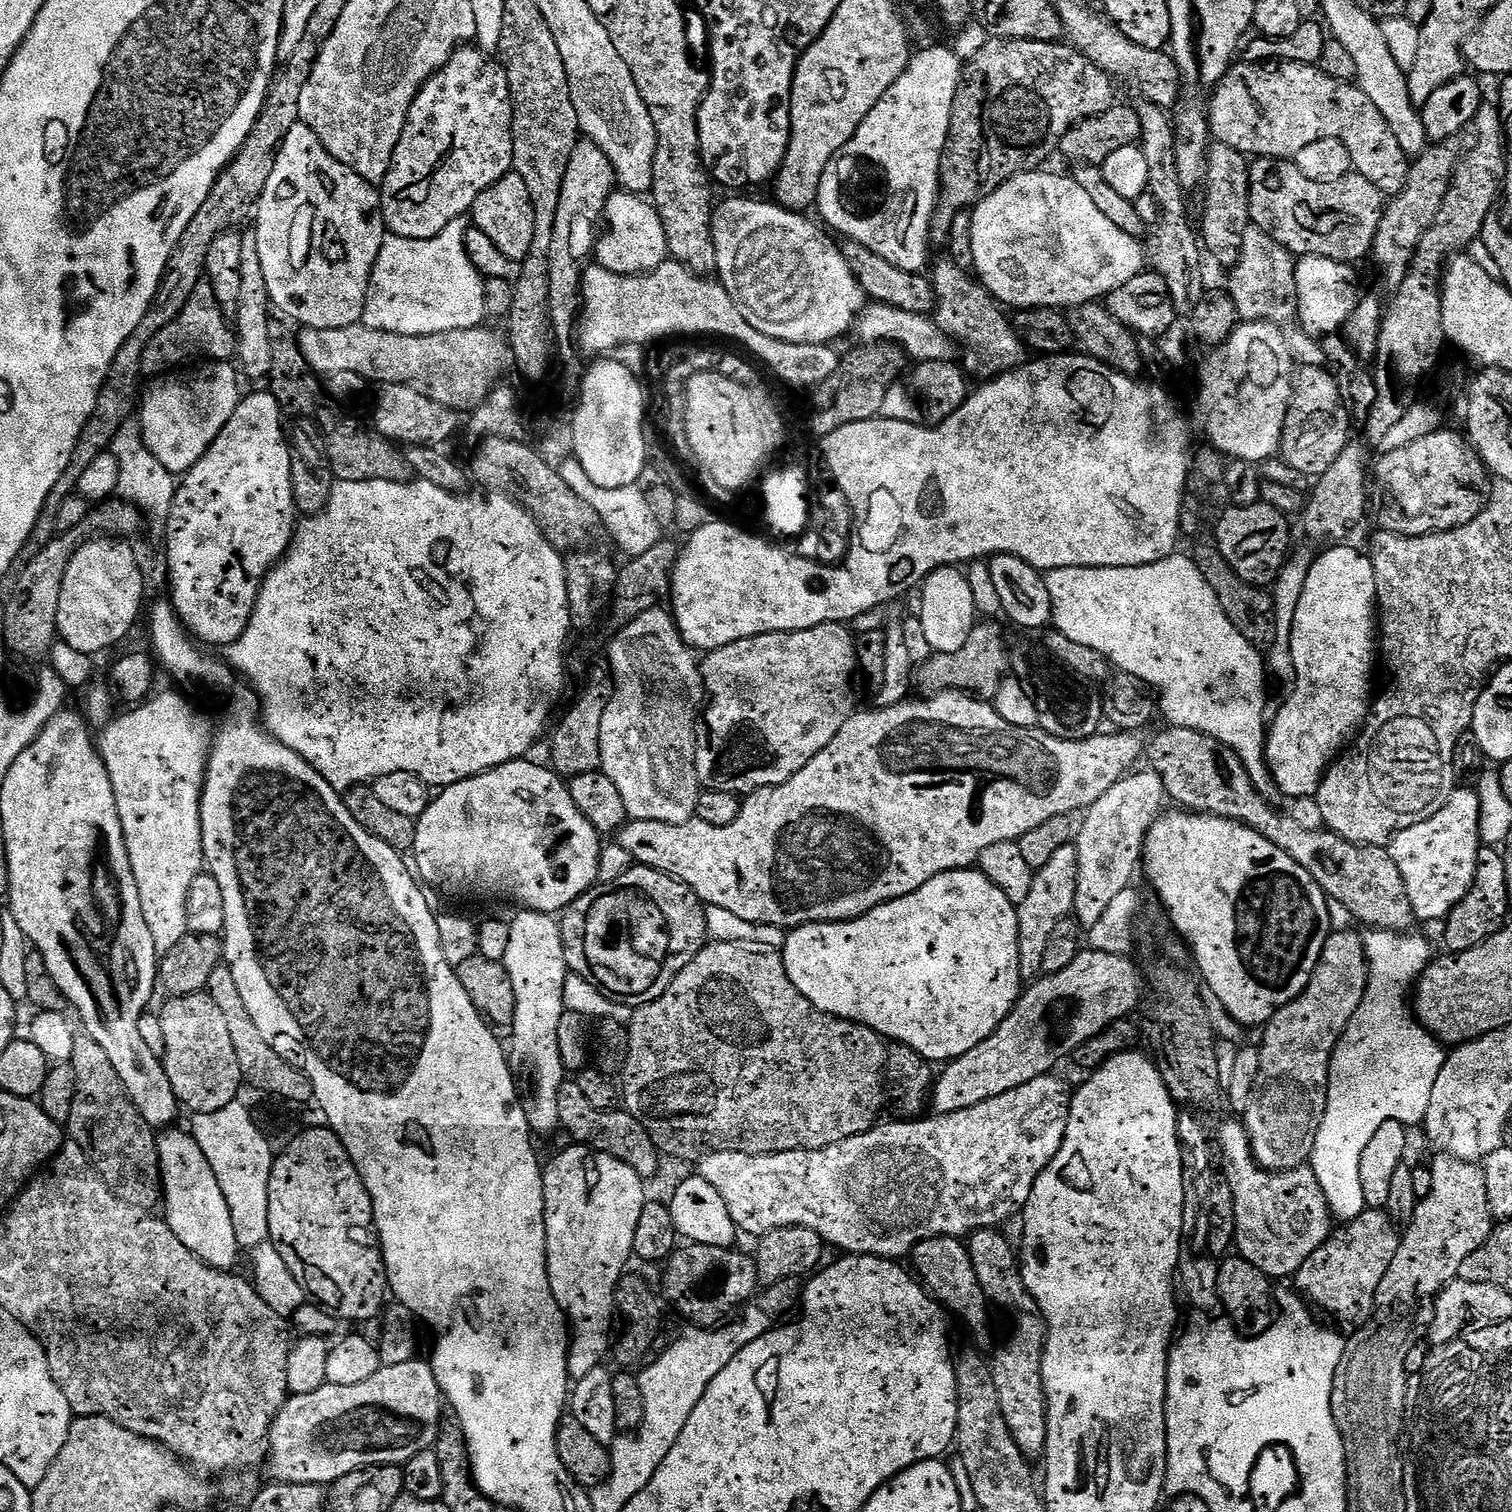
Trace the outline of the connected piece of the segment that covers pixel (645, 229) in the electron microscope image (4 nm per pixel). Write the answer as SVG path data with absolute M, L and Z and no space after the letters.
M623 190L613 192L604 208L606 230L599 235L594 249L594 260L614 274L638 276L653 272L659 264L669 259L665 228L651 203L637 193Z

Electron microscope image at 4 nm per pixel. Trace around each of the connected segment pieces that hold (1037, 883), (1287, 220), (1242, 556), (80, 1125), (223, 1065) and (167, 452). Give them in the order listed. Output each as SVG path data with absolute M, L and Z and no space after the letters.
M1075 843L1062 846L1050 857L1046 866L1035 869L1030 886L1030 895L1016 910L1018 914L1018 966L1020 978L1032 982L1042 973L1042 957L1048 939L1058 922L1073 915L1074 894L1078 890L1078 850Z
M1256 158L1248 169L1250 174L1251 223L1260 227L1259 231L1269 240L1280 243L1296 258L1301 256L1321 256L1334 258L1343 264L1355 265L1356 260L1367 257L1372 251L1372 243L1378 234L1386 197L1367 178L1349 174L1338 178L1338 182L1310 182L1302 170L1292 160Z
M1263 502L1241 508L1232 506L1229 509L1216 524L1214 543L1234 574L1238 574L1238 578L1248 584L1255 584L1261 590L1267 589L1289 558L1292 540L1294 541L1293 525L1289 517Z
M86 1034L77 1035L70 1063L76 1075L76 1101L74 1110L70 1110L70 1118L66 1125L70 1136L72 1131L71 1139L78 1146L82 1146L82 1150L95 1166L97 1174L103 1178L115 1196L122 1198L122 1202L144 1212L159 1209L164 1199L164 1179L156 1145L157 1133L146 1122L146 1118L138 1114L134 1102L126 1094L126 1086L122 1086L122 1078L118 1078L118 1070L114 1070L106 1050L102 1050L102 1046L94 1042L94 1038Z
M203 991L165 1001L164 1009L158 1012L166 1034L166 1054L162 1059L177 1101L183 1107L185 1104L192 1114L214 1114L214 1110L237 1103L239 1096L236 1095L245 1079L242 1066L238 1066L238 1053L234 1051L230 1030L214 998Z
M200 362L187 370L153 379L149 388L147 385L138 408L138 423L146 446L166 470L187 474L209 452L226 422L230 422L242 399L242 376L232 366L228 362Z

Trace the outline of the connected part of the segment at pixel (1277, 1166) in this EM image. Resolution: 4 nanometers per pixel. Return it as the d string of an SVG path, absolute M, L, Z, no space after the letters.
M1355 931L1333 932L1303 994L1294 998L1294 1002L1282 1006L1282 1010L1278 1010L1274 1018L1263 1025L1264 1041L1258 1044L1258 1078L1254 1082L1250 1106L1242 1114L1242 1123L1250 1138L1252 1158L1265 1172L1289 1172L1305 1167L1312 1159L1314 1138L1318 1138L1318 1126L1322 1126L1322 1118L1326 1114L1332 1055L1350 1018L1354 1018L1354 1010L1358 1010L1368 985L1368 959L1364 953L1364 942L1356 935Z

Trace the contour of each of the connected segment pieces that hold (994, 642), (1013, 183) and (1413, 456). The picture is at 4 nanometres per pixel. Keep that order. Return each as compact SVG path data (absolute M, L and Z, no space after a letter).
M980 622L975 625L970 638L957 653L935 653L924 664L919 665L914 680L921 697L941 696L943 692L962 692L977 700L995 701L998 686L1006 679L1006 644L1000 637L996 622Z
M1048 170L1023 172L1014 178L1010 178L1005 184L998 186L998 190L994 190L994 194L990 194L990 198L986 198L981 204L977 204L975 208L971 209L972 242L974 262L976 263L975 275L994 299L1009 309L1011 309L1010 307L1014 308L1013 310L1033 308L1071 310L1080 307L1082 304L1103 301L1111 292L1118 290L1118 286L1130 282L1130 278L1134 278L1139 272L1145 271L1146 252L1144 256L1144 248L1140 245L1141 241L1137 237L1126 234L1126 230L1118 230L1118 226L1114 226L1114 222L1110 222L1110 218L1102 215L1098 206L1094 206L1094 201L1086 195L1086 190L1082 190L1082 186L1078 186L1075 178L1071 175L1055 176L1052 172L1044 171Z
M1437 430L1426 434L1426 438L1418 438L1418 442L1410 442L1410 446L1402 446L1393 452L1384 452L1381 460L1376 466L1376 492L1380 495L1380 525L1379 527L1385 532L1393 532L1399 536L1428 536L1432 532L1449 532L1458 526L1466 526L1470 522L1474 522L1474 518L1478 518L1478 514L1482 514L1482 510L1488 507L1488 498L1490 495L1490 473L1484 467L1484 461L1480 455L1476 453L1475 448L1463 435L1460 436L1456 432L1444 432L1445 430Z

